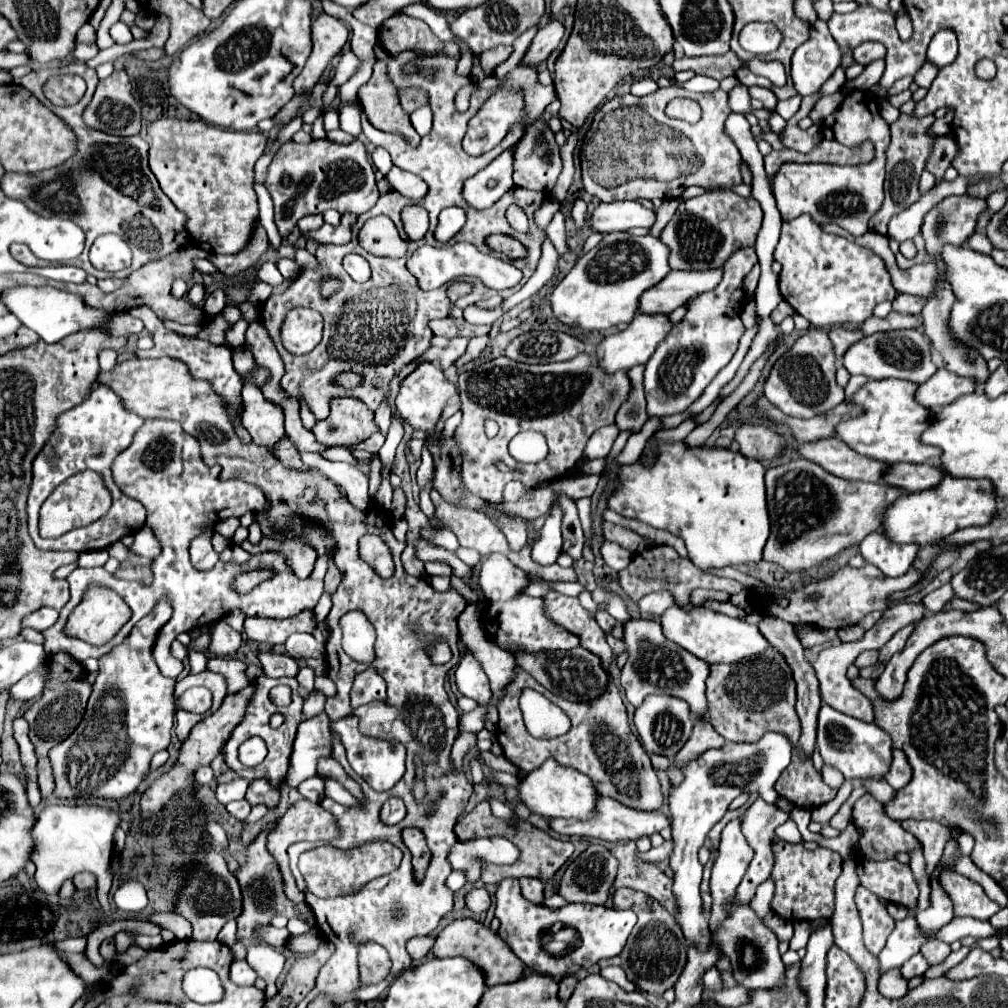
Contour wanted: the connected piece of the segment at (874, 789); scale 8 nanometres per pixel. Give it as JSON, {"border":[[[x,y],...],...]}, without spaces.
{"border":[[[881,780],[881,782],[873,782],[873,784],[865,784],[865,782],[863,782],[863,786],[865,786],[865,788],[869,790],[869,794],[875,796],[875,800],[879,800],[881,804],[891,802],[891,800],[895,798],[895,794],[897,794],[885,780]]]}

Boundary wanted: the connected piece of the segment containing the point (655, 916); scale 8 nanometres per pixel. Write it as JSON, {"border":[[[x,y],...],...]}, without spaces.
{"border":[[[629,888],[613,890],[613,906],[631,908],[637,914],[639,922],[637,922],[635,930],[631,932],[623,952],[615,958],[601,960],[599,968],[617,964],[625,970],[627,978],[637,986],[637,990],[661,996],[665,990],[675,986],[675,982],[679,980],[683,966],[687,962],[687,944],[685,944],[681,926],[677,924],[675,916],[671,912],[667,912],[657,900],[653,900],[651,896],[645,896],[643,892],[637,892],[637,890],[629,890]]]}

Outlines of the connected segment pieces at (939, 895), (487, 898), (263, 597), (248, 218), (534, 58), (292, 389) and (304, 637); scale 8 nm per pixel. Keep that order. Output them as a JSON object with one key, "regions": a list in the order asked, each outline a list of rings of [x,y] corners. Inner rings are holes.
{"regions":[[[[939,868],[939,870],[935,870],[935,876],[931,876],[931,906],[925,912],[919,912],[915,916],[923,936],[927,936],[927,938],[933,936],[935,932],[939,932],[945,924],[949,924],[953,920],[953,904],[939,884],[939,874],[943,870],[945,868]]],[[[475,888],[467,894],[467,908],[471,912],[485,912],[493,904],[493,894],[487,892],[485,888]]],[[[145,420],[143,426],[135,432],[135,438],[131,442],[131,446],[127,450],[123,450],[115,460],[113,460],[113,466],[111,466],[111,474],[113,474],[113,480],[115,484],[121,488],[123,494],[127,494],[129,498],[135,498],[139,500],[145,510],[147,510],[147,526],[151,526],[155,538],[159,540],[161,544],[161,554],[157,558],[153,558],[151,562],[151,572],[153,572],[153,582],[151,584],[143,584],[143,582],[137,582],[137,580],[117,580],[109,572],[105,572],[103,568],[75,568],[67,582],[71,586],[71,600],[60,610],[59,618],[53,624],[49,626],[47,630],[43,630],[43,648],[45,648],[45,656],[47,658],[53,658],[55,654],[59,652],[67,652],[75,662],[83,662],[87,658],[101,658],[105,654],[109,654],[115,646],[121,644],[127,636],[129,636],[129,630],[135,626],[137,620],[141,620],[151,608],[153,604],[161,598],[161,596],[169,596],[169,600],[173,602],[173,616],[171,620],[161,628],[161,632],[157,634],[155,638],[155,644],[153,644],[153,658],[161,670],[163,676],[167,678],[177,678],[179,672],[183,670],[183,664],[181,660],[175,660],[171,654],[169,654],[169,648],[171,648],[171,642],[177,638],[177,634],[181,632],[189,632],[197,626],[197,622],[201,618],[207,620],[207,616],[213,616],[213,622],[223,618],[225,614],[233,612],[233,610],[241,610],[245,616],[263,616],[263,618],[289,618],[289,616],[295,616],[297,612],[305,610],[305,608],[315,608],[321,592],[323,592],[323,580],[315,580],[315,578],[307,578],[307,580],[301,580],[299,576],[295,576],[295,572],[287,565],[286,557],[281,553],[275,551],[265,551],[258,554],[252,554],[249,560],[239,564],[239,562],[222,562],[219,560],[211,570],[197,570],[191,560],[189,560],[189,542],[205,528],[209,526],[211,522],[217,522],[217,520],[223,520],[227,516],[237,516],[241,518],[245,512],[257,512],[263,504],[265,504],[265,496],[261,492],[259,486],[255,484],[249,484],[249,482],[243,482],[243,480],[225,480],[221,482],[219,480],[219,474],[221,474],[221,468],[219,466],[207,466],[203,462],[203,456],[201,456],[201,448],[199,448],[199,442],[195,436],[187,434],[179,422],[173,422],[173,420]],[[253,568],[275,568],[277,570],[277,576],[265,584],[259,584],[253,592],[249,592],[247,595],[240,595],[236,592],[229,592],[229,580],[237,574],[237,572],[243,572],[243,570],[252,570]],[[91,584],[101,584],[101,586],[107,586],[114,590],[131,608],[133,608],[133,616],[131,620],[123,626],[123,628],[113,637],[111,641],[103,646],[93,646],[91,644],[84,643],[81,640],[75,638],[69,638],[63,634],[63,624],[66,623],[69,614],[83,600],[83,594],[85,590],[89,590]]],[[[161,118],[151,122],[149,134],[149,166],[159,180],[161,190],[169,200],[187,216],[187,232],[201,250],[209,254],[233,254],[239,252],[257,220],[257,196],[253,190],[253,168],[261,158],[267,138],[261,132],[237,132],[211,126],[203,120],[177,120]]],[[[549,22],[547,26],[539,28],[539,32],[535,34],[535,38],[533,38],[533,42],[531,42],[531,46],[519,66],[537,66],[539,62],[547,60],[547,56],[557,48],[561,36],[563,36],[561,22]]],[[[389,190],[387,194],[383,194],[369,212],[365,212],[357,218],[357,224],[352,228],[353,240],[349,244],[319,246],[315,256],[317,256],[321,268],[301,270],[301,274],[297,274],[297,278],[291,280],[283,292],[271,294],[271,298],[261,306],[261,322],[269,330],[273,342],[287,366],[283,380],[281,380],[281,388],[291,396],[301,394],[317,420],[327,418],[329,402],[333,398],[339,398],[341,394],[365,402],[367,408],[375,412],[379,402],[383,398],[389,398],[387,386],[389,386],[389,380],[395,374],[395,370],[405,366],[407,362],[415,360],[419,354],[423,354],[429,348],[431,330],[429,330],[427,322],[433,318],[447,316],[447,312],[449,312],[447,286],[437,288],[433,292],[421,292],[417,288],[417,282],[413,280],[413,276],[409,276],[409,272],[405,268],[407,258],[403,258],[403,260],[401,258],[399,260],[379,258],[369,252],[363,252],[363,248],[357,242],[357,234],[359,234],[361,226],[369,218],[379,216],[379,214],[389,216],[395,222],[395,226],[399,226],[399,232],[401,232],[401,226],[403,226],[401,224],[401,208],[407,204],[411,204],[411,200],[395,190]],[[345,254],[359,254],[371,264],[373,272],[371,272],[369,282],[357,284],[357,282],[349,280],[349,276],[341,264]],[[325,278],[341,280],[339,290],[329,298],[321,296],[321,282]],[[299,306],[309,306],[309,308],[321,312],[321,316],[325,320],[323,340],[319,342],[319,346],[315,350],[311,350],[309,354],[301,354],[301,356],[291,354],[287,348],[283,348],[283,342],[281,342],[283,320],[289,310],[299,308]],[[343,370],[361,372],[365,376],[365,384],[355,390],[333,388],[333,384],[329,384],[329,376],[335,376],[337,372],[343,372]]],[[[297,634],[285,642],[285,650],[295,660],[307,658],[325,658],[325,646],[317,642],[311,634]]]]}

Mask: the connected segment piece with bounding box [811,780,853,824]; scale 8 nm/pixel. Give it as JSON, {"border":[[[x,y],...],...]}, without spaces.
{"border":[[[845,780],[845,786],[841,786],[841,790],[837,792],[837,796],[831,800],[831,802],[827,802],[825,806],[821,806],[821,808],[815,808],[811,814],[811,820],[813,822],[821,822],[821,824],[829,824],[829,820],[831,820],[831,816],[839,810],[839,806],[849,798],[849,794],[851,794],[851,790],[853,790],[853,786],[851,786],[851,782],[849,780]]]}

